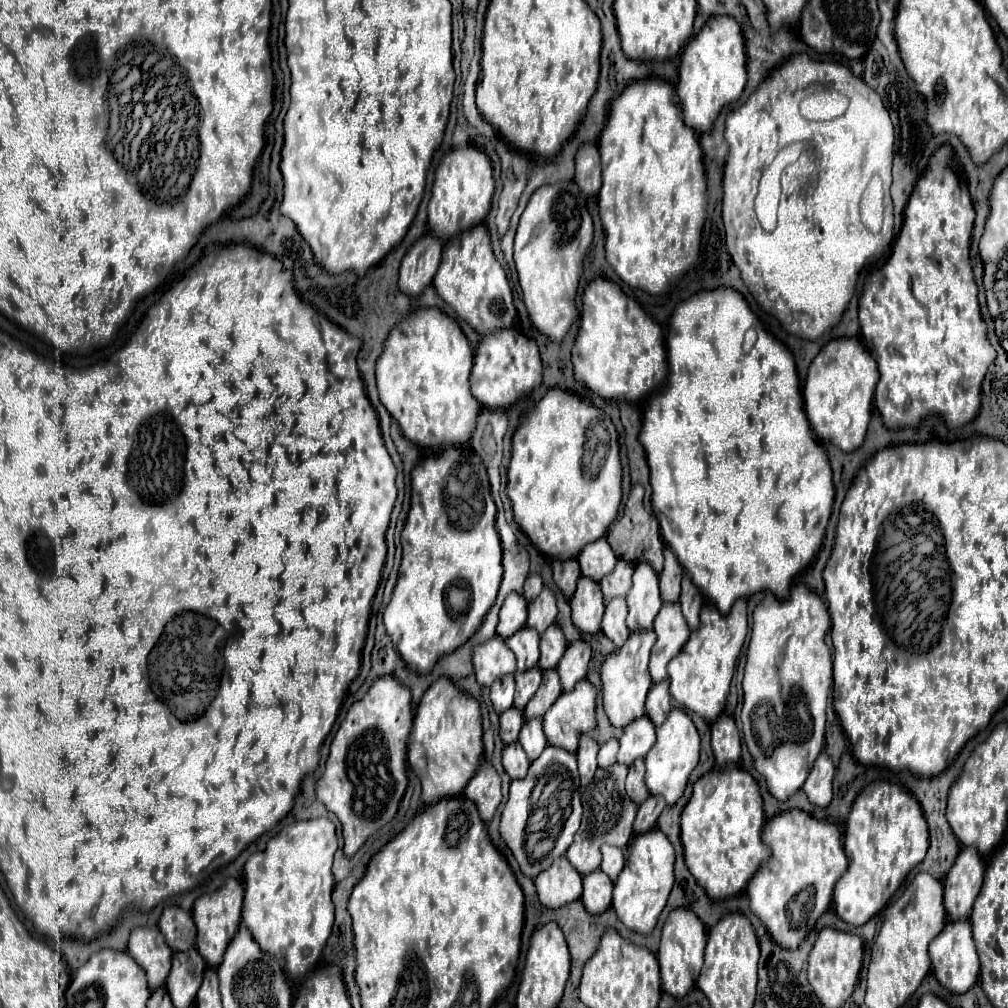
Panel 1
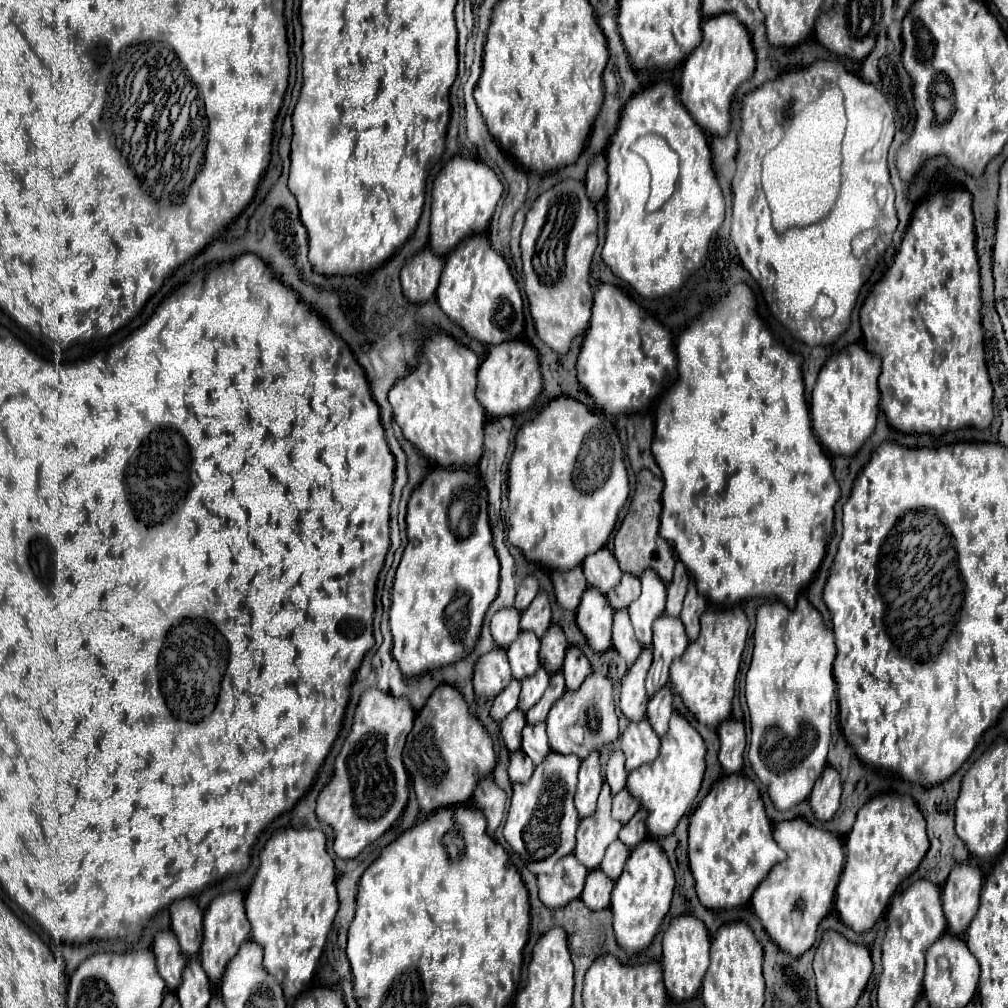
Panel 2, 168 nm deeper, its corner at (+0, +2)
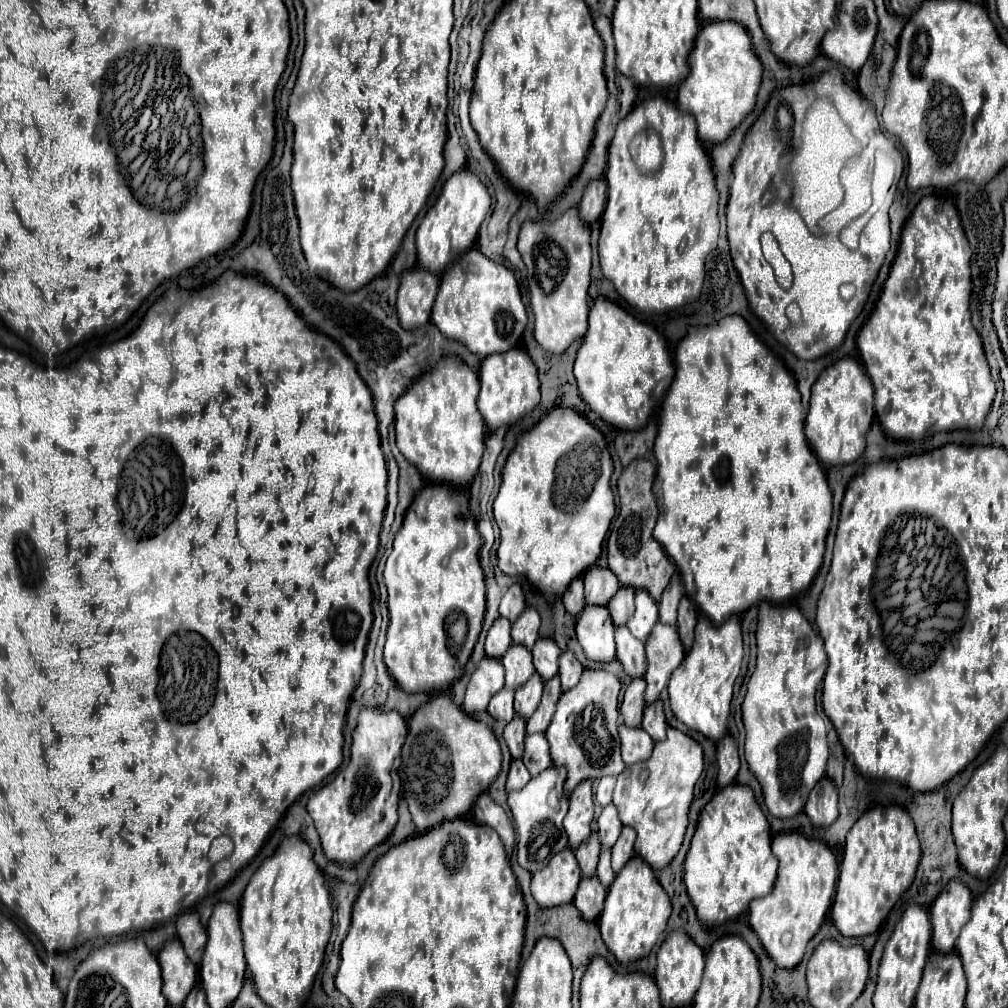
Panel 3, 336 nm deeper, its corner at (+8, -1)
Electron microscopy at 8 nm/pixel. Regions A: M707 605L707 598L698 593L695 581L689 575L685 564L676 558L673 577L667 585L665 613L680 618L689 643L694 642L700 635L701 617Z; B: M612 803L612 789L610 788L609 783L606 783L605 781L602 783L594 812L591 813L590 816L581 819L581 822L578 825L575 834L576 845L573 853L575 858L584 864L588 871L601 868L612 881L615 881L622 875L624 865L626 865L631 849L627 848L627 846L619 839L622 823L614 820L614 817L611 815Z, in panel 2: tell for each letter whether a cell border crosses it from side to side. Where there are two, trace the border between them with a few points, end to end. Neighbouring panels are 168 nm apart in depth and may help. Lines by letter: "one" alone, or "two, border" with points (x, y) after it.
A: two, border (691, 580), (686, 584), (686, 592), (679, 616)
B: two, border (618, 839), (616, 838), (605, 849), (599, 863), (600, 867)

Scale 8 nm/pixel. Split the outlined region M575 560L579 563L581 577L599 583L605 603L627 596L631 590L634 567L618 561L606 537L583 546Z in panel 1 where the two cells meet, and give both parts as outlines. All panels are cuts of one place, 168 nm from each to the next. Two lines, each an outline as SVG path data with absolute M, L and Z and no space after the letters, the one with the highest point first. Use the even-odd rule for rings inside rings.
M606 537L583 546L575 560L579 563L581 577L590 578L591 581L598 583L614 570L618 562L618 558L616 558L616 554L608 544Z
M618 561L613 571L600 580L599 586L605 603L616 597L625 597L631 590L634 567L628 562Z

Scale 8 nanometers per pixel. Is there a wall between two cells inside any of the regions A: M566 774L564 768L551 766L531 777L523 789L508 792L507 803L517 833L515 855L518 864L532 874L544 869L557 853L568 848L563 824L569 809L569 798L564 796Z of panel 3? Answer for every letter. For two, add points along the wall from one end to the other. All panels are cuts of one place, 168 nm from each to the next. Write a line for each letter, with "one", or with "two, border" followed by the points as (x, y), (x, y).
A: one

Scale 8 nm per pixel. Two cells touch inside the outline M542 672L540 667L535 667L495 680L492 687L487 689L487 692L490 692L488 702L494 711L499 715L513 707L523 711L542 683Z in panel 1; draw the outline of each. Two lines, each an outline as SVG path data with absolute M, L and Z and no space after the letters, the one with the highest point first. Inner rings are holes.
M540 667L530 668L525 672L513 673L515 679L514 705L518 711L523 711L529 700L534 697L535 692L542 683L542 669Z
M513 674L502 676L499 680L495 680L492 687L487 689L490 692L490 700L488 701L497 714L502 714L506 710L513 708L515 697L515 679Z

